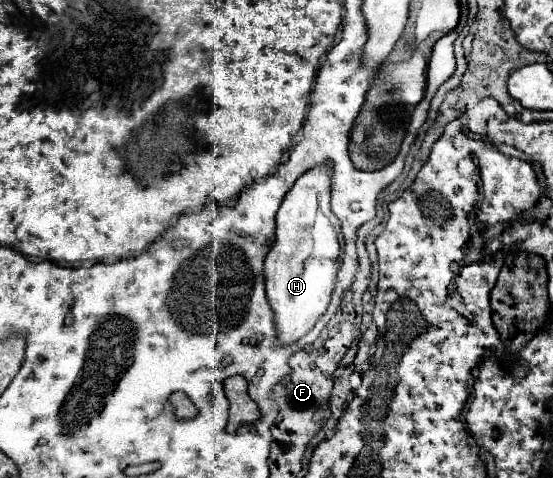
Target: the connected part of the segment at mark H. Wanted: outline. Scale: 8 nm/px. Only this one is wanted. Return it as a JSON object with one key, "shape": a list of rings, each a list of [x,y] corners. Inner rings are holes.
{"shape":[[[311,168],[287,192],[277,212],[277,240],[265,258],[265,284],[281,342],[295,342],[307,334],[331,300],[341,252],[341,226],[329,208],[329,192],[329,168]]]}

